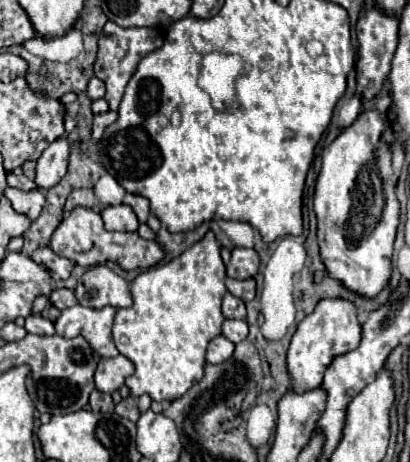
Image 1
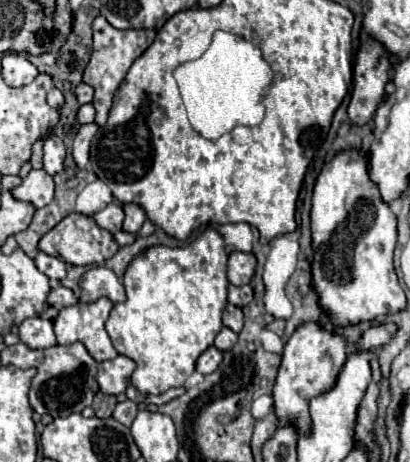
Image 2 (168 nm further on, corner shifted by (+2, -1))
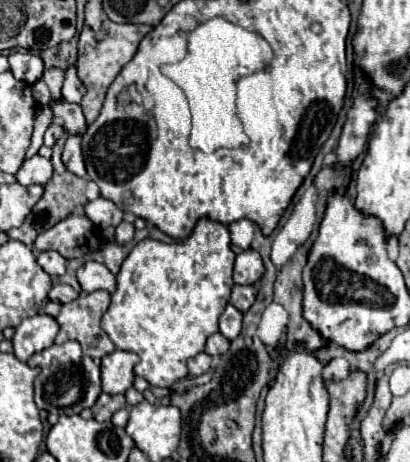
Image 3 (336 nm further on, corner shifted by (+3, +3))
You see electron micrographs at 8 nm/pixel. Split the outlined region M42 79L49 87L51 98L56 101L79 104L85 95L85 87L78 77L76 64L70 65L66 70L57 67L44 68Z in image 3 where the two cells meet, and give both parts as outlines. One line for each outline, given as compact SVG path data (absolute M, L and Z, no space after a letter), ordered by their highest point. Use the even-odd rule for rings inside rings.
M76 64L64 70L64 80L61 86L61 97L66 103L79 104L85 95L85 87L78 77Z
M51 67L49 69L44 68L42 79L47 83L49 92L51 92L51 98L56 101L61 101L61 86L64 80L64 70L57 67Z

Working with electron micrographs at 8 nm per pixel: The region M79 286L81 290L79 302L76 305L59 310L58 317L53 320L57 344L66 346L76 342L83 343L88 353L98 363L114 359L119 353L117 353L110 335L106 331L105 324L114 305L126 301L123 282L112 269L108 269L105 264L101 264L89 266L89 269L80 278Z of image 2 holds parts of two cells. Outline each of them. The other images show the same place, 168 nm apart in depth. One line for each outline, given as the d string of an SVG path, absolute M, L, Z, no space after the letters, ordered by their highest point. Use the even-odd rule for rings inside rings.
M105 264L89 266L86 273L80 278L79 286L81 290L79 302L94 303L100 297L107 297L115 304L126 301L123 282Z
M100 297L100 299L94 301L94 303L78 302L76 305L71 305L70 307L59 310L58 317L53 320L57 344L66 346L76 342L83 343L88 353L90 353L98 363L117 357L119 353L117 353L110 339L110 335L108 335L105 328L106 320L110 315L110 311L114 308L114 305L115 303L112 303L107 297Z

